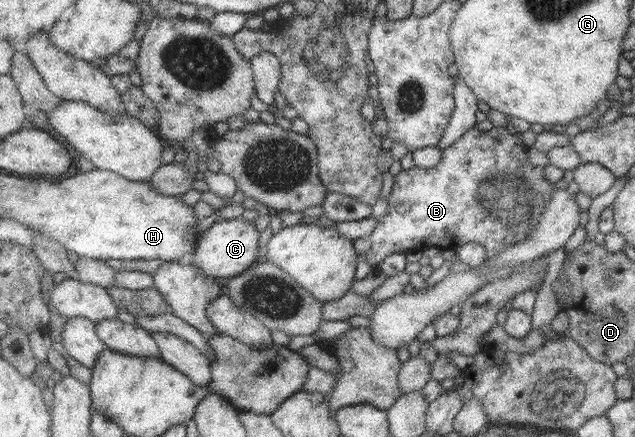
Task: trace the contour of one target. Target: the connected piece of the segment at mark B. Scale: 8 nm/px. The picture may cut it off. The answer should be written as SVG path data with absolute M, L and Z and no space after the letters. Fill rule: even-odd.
M475 125L455 140L455 143L444 148L441 160L433 167L399 169L392 179L392 188L387 197L387 212L376 219L375 229L369 237L354 240L357 257L362 255L372 269L376 269L380 261L390 253L406 254L431 246L456 248L467 242L482 245L486 259L493 259L505 251L508 245L522 241L535 229L555 187L554 183L543 176L543 166L527 161L527 147L517 134L508 133L505 126L493 126L488 131L481 131Z

